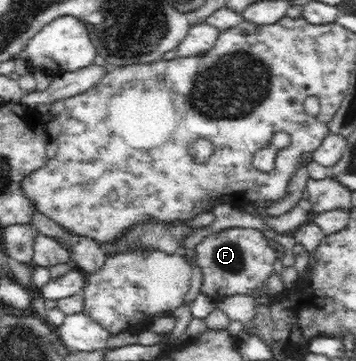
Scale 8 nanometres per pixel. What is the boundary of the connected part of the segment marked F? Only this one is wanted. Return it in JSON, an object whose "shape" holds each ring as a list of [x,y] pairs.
{"shape":[[[227,228],[207,235],[193,247],[194,255],[189,265],[199,266],[203,281],[199,293],[209,297],[229,297],[237,294],[267,293],[267,280],[273,274],[277,259],[276,248],[257,229]]]}

